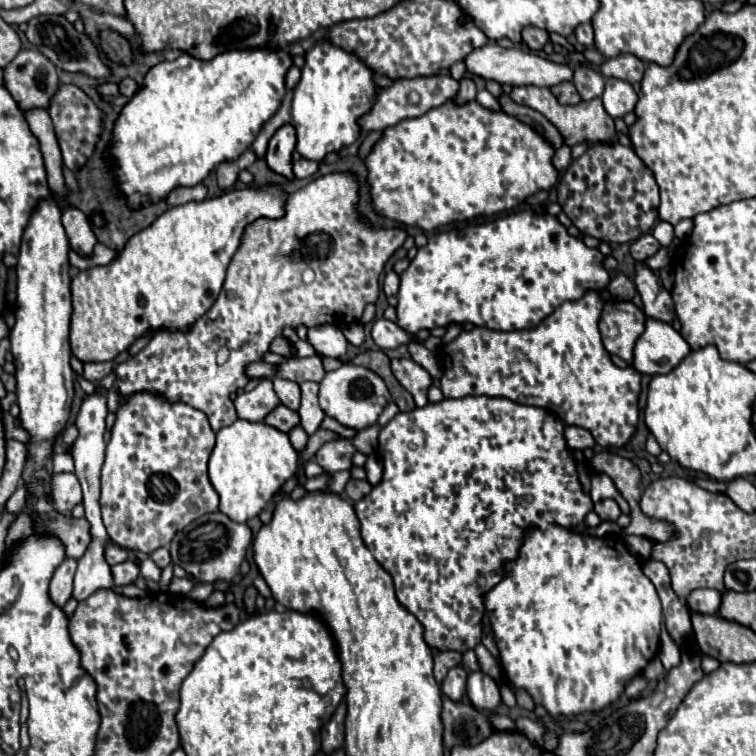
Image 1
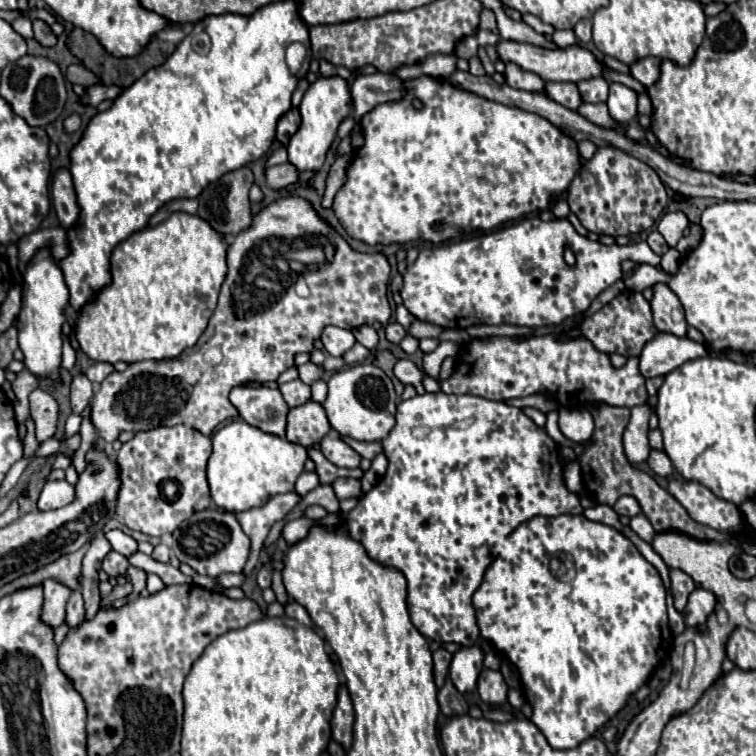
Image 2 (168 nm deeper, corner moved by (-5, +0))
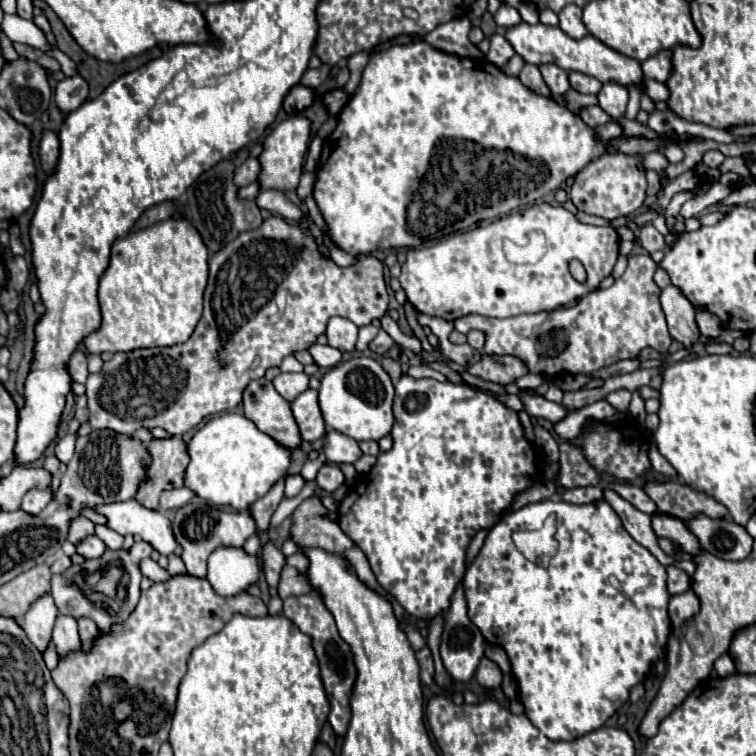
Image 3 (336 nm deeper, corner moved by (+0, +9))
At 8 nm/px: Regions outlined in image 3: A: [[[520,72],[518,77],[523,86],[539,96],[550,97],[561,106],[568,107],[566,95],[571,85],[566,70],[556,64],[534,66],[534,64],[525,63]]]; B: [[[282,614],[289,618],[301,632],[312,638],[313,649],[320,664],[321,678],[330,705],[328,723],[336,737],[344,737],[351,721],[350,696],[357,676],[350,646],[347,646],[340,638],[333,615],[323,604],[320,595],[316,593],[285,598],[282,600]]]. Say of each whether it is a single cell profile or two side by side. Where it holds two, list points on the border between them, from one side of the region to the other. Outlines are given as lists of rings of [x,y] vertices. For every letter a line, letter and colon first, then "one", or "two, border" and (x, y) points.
A: two, border (538, 66), (542, 79), (550, 91), (550, 96)
B: one

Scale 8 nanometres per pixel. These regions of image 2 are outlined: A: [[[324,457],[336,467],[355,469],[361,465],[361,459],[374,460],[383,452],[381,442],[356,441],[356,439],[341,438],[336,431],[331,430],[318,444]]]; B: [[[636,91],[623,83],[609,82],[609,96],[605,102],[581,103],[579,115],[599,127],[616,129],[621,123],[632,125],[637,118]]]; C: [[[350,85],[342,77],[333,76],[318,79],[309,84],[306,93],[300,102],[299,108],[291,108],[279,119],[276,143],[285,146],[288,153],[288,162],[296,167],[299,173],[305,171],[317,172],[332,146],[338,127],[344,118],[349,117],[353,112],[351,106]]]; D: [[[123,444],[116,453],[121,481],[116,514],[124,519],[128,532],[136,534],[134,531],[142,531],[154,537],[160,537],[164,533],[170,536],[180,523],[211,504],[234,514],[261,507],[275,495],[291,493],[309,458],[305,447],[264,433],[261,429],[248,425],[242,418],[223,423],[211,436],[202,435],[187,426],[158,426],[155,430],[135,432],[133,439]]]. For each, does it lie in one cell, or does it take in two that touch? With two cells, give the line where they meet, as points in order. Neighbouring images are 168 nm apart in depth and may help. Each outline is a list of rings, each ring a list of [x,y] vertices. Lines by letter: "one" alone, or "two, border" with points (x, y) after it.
A: two, border (342, 439), (353, 448), (363, 458)
B: two, border (605, 102), (608, 113), (618, 124)
C: two, border (299, 108), (299, 126), (289, 137), (285, 145)
D: two, border (211, 436), (211, 453), (204, 467), (204, 477), (207, 480), (208, 494), (213, 503)

